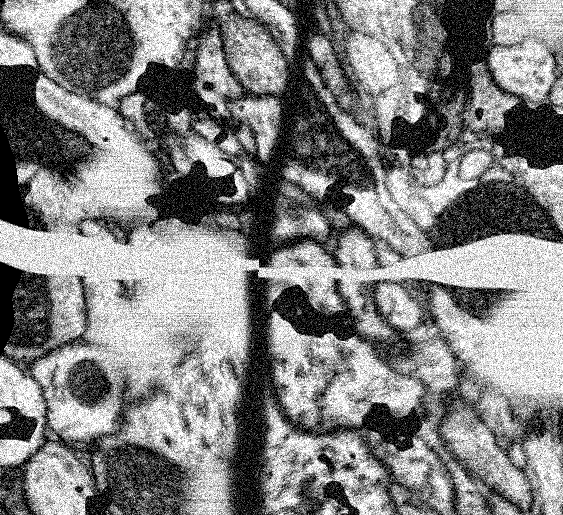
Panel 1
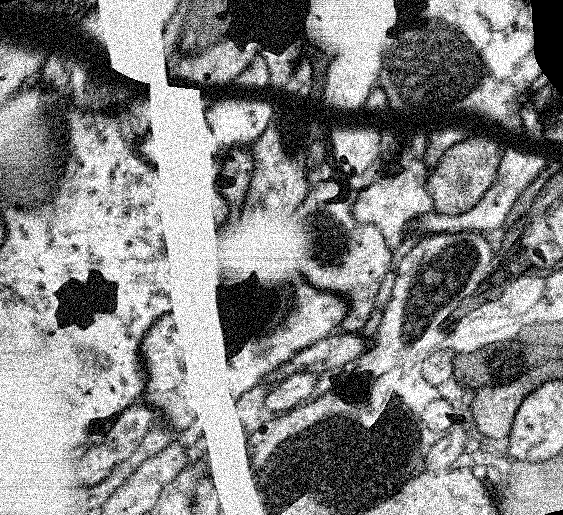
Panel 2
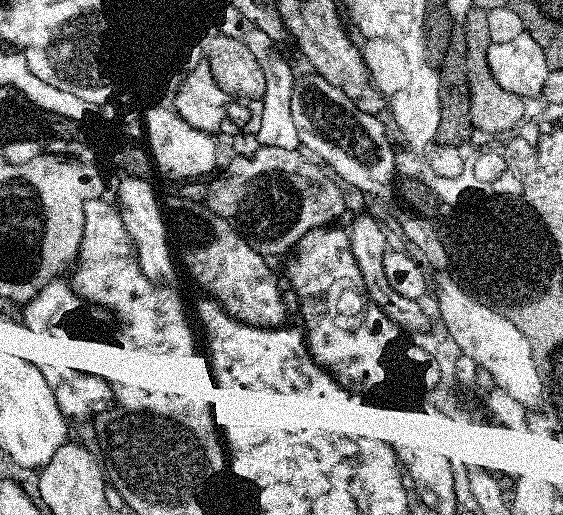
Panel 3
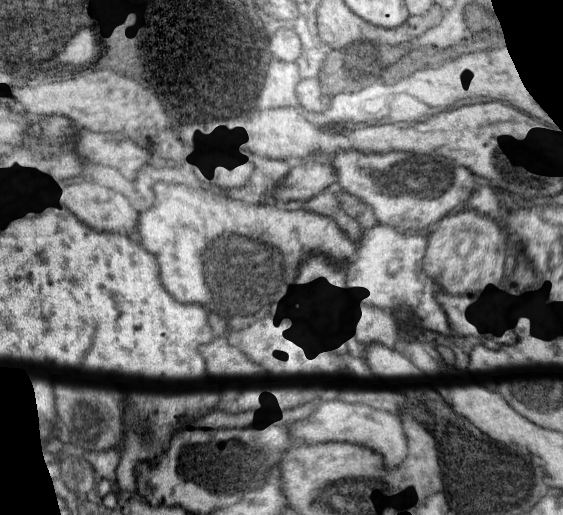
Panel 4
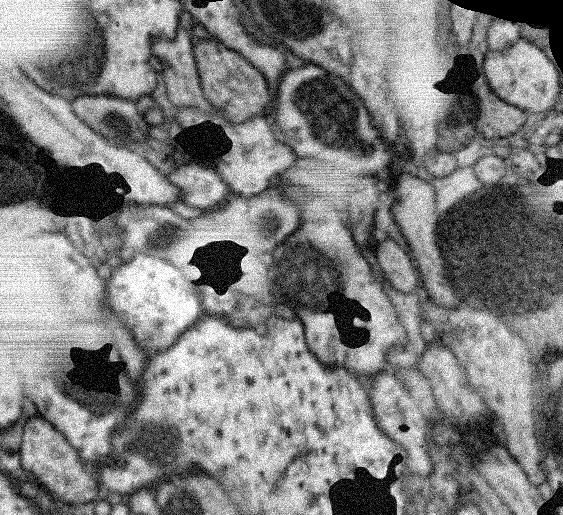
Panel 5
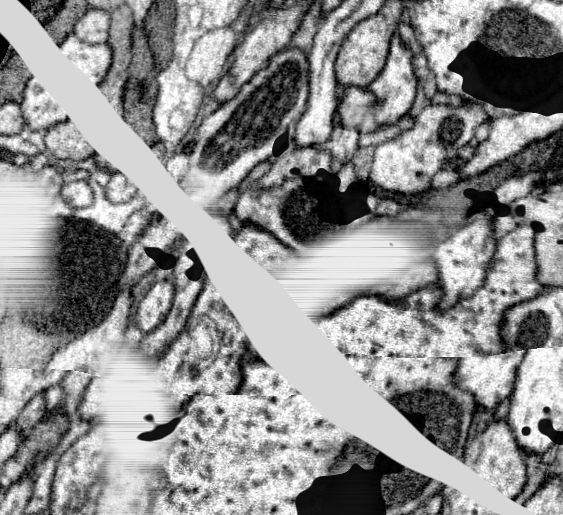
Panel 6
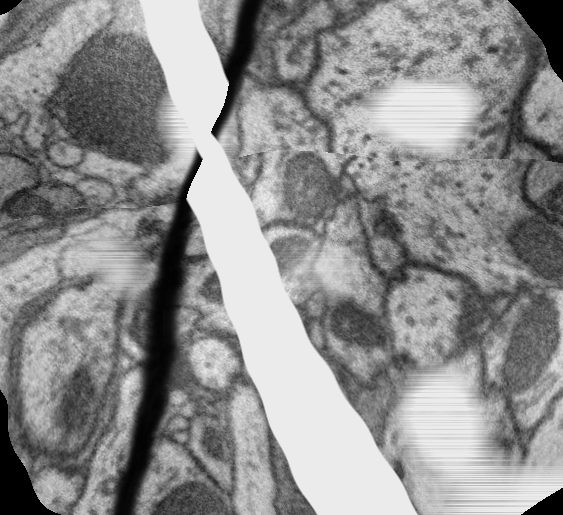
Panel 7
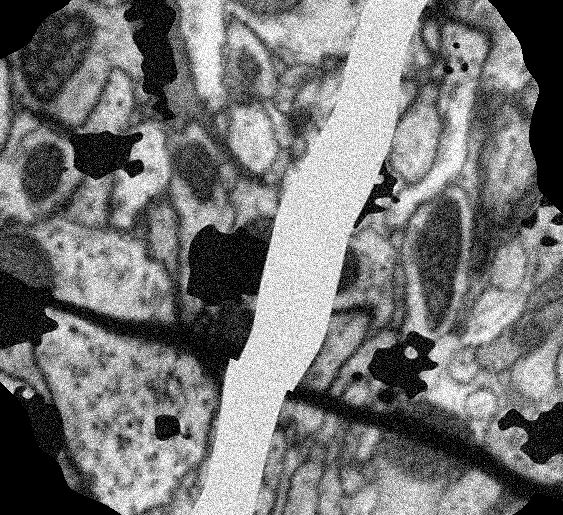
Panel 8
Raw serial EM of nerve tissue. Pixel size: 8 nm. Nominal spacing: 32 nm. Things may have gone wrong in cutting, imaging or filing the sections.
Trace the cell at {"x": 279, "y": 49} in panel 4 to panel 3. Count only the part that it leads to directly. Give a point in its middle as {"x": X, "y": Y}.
{"x": 490, "y": 167}

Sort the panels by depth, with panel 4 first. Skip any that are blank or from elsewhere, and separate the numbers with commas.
4, 5, 7, 2, 8, 1, 6, 3

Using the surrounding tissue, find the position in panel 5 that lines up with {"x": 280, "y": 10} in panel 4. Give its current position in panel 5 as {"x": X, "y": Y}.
{"x": 522, "y": 164}

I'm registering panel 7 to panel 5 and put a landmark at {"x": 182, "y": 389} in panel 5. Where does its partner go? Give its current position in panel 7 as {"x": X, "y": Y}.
{"x": 484, "y": 251}

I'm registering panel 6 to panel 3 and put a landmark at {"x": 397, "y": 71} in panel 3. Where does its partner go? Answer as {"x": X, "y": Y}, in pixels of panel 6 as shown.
{"x": 200, "y": 62}

